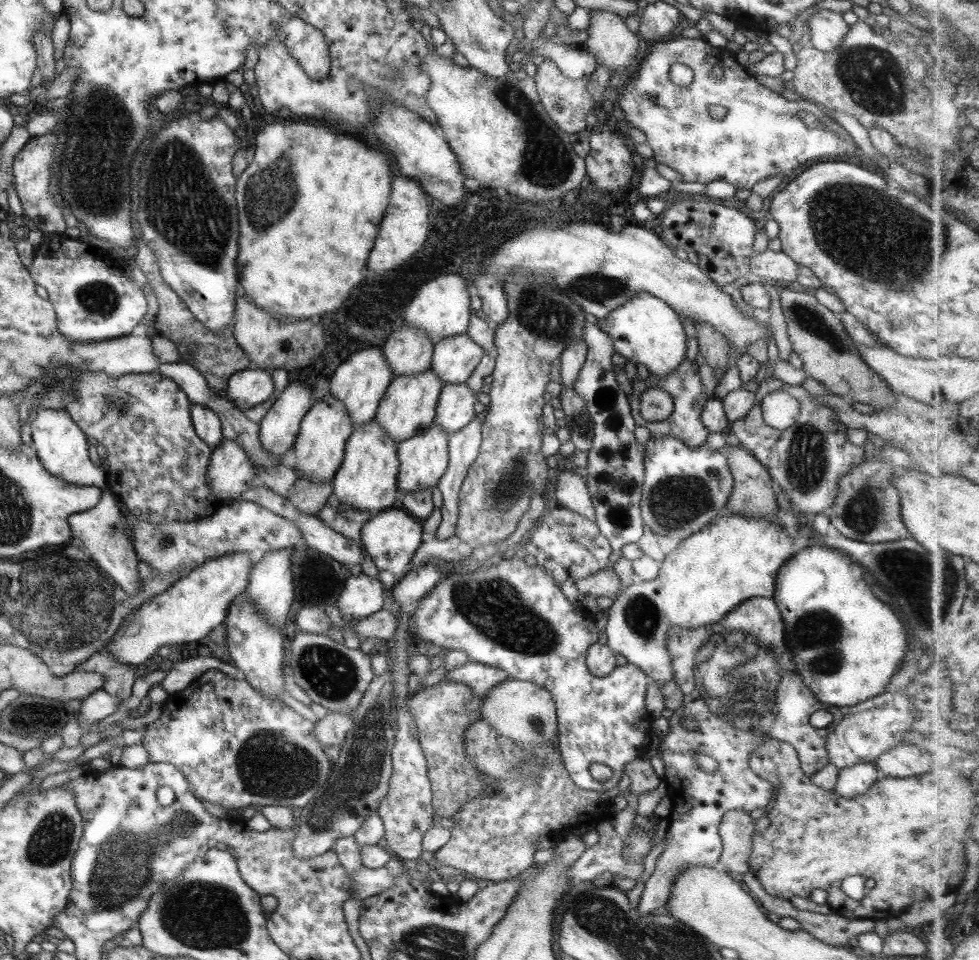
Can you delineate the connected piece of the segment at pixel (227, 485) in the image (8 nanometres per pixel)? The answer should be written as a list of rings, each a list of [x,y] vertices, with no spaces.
[[[225,438],[211,449],[207,478],[209,490],[215,498],[233,501],[256,484],[253,464],[243,452],[243,446]]]

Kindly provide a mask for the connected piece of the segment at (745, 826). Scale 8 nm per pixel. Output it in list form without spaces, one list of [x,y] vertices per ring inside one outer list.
[[[727,810],[717,824],[722,843],[718,867],[725,872],[749,872],[747,858],[751,854],[753,821],[743,810]]]

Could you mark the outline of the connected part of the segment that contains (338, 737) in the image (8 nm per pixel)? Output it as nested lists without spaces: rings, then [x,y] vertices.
[[[353,711],[349,714],[333,714],[329,712],[314,723],[315,740],[322,745],[322,748],[328,746],[340,746],[345,740],[345,734],[353,725]]]

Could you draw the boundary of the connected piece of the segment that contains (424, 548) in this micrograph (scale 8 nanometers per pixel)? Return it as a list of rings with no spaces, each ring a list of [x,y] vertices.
[[[455,535],[443,540],[433,539],[430,542],[421,542],[411,556],[408,569],[415,570],[429,563],[430,560],[459,562],[470,557],[471,550],[473,550],[471,546],[459,540]]]

